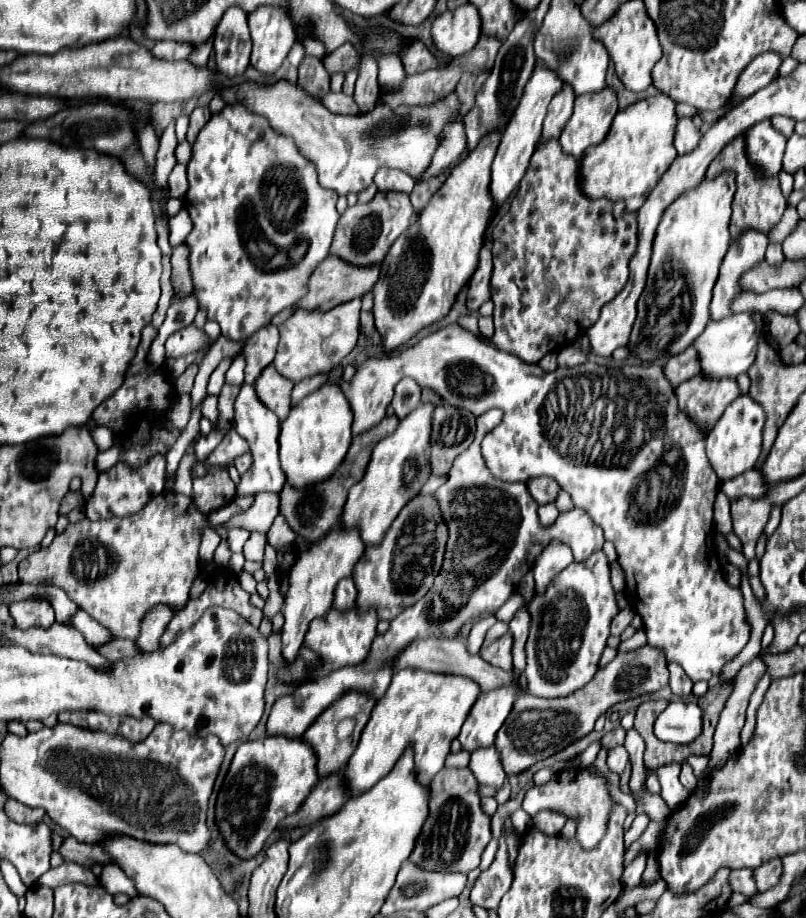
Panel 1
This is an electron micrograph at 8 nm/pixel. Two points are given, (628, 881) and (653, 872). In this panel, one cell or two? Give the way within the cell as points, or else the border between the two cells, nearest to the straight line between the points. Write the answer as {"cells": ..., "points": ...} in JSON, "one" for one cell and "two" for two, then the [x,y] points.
{"cells":"two","points":[[642,882],[642,876],[645,872],[648,857],[647,853]]}

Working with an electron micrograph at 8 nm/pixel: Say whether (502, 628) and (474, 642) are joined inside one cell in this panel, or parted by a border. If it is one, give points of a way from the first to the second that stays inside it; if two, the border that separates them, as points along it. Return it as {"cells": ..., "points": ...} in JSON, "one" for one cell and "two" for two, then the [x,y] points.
{"cells":"two","points":[[482,648],[487,631],[498,620]]}

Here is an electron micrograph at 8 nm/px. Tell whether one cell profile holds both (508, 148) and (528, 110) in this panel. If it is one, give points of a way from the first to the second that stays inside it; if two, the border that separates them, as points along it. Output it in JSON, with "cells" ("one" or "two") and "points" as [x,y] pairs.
{"cells":"one","points":[[525,133]]}

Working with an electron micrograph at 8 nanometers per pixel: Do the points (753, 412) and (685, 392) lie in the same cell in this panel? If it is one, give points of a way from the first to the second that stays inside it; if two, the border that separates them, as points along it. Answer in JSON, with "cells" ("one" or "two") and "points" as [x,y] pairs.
{"cells":"two","points":[[706,438],[711,434],[713,427],[717,424],[720,416],[723,415],[725,409],[740,394]]}

